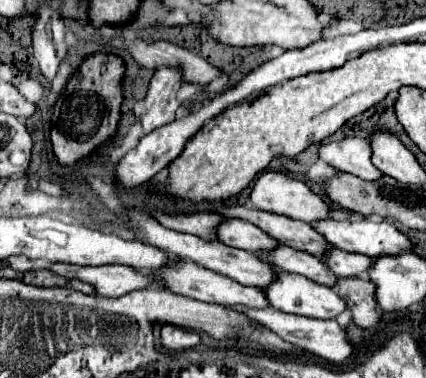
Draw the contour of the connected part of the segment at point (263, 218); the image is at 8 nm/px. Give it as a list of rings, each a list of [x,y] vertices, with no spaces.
[[[245,205],[219,209],[217,213],[225,217],[237,217],[237,219],[249,221],[261,227],[261,231],[265,231],[277,243],[289,243],[289,247],[297,247],[299,251],[309,251],[311,255],[323,255],[331,247],[325,239],[321,239],[319,233],[313,231],[309,223],[289,219],[285,215],[277,215],[277,213],[269,213],[261,209],[249,209]]]

